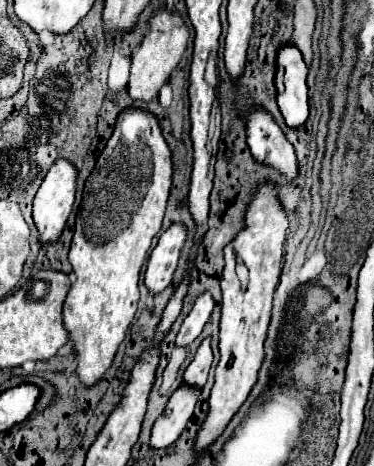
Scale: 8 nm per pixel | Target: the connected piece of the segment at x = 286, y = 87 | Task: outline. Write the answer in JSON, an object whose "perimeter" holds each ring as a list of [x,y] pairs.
{"perimeter":[[[293,45],[279,51],[277,59],[277,103],[283,119],[289,127],[305,127],[309,119],[309,87],[307,87],[307,65]]]}

